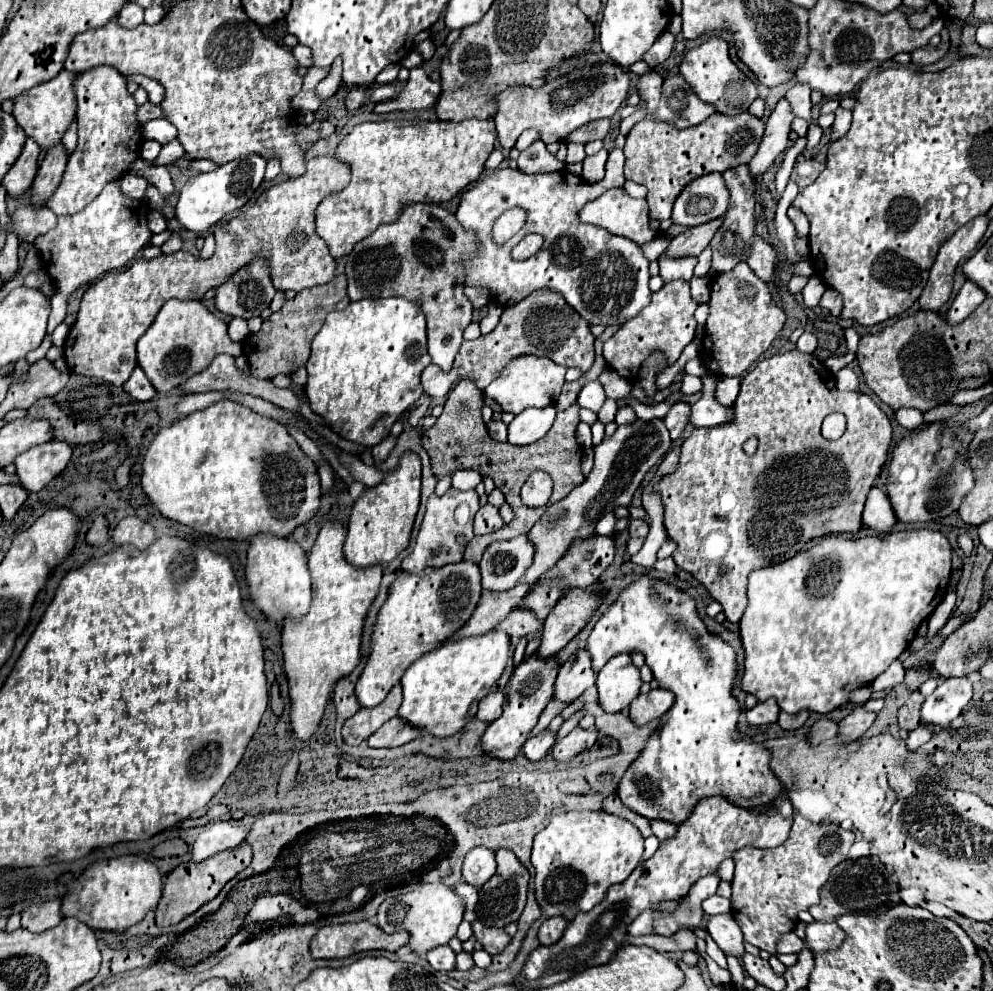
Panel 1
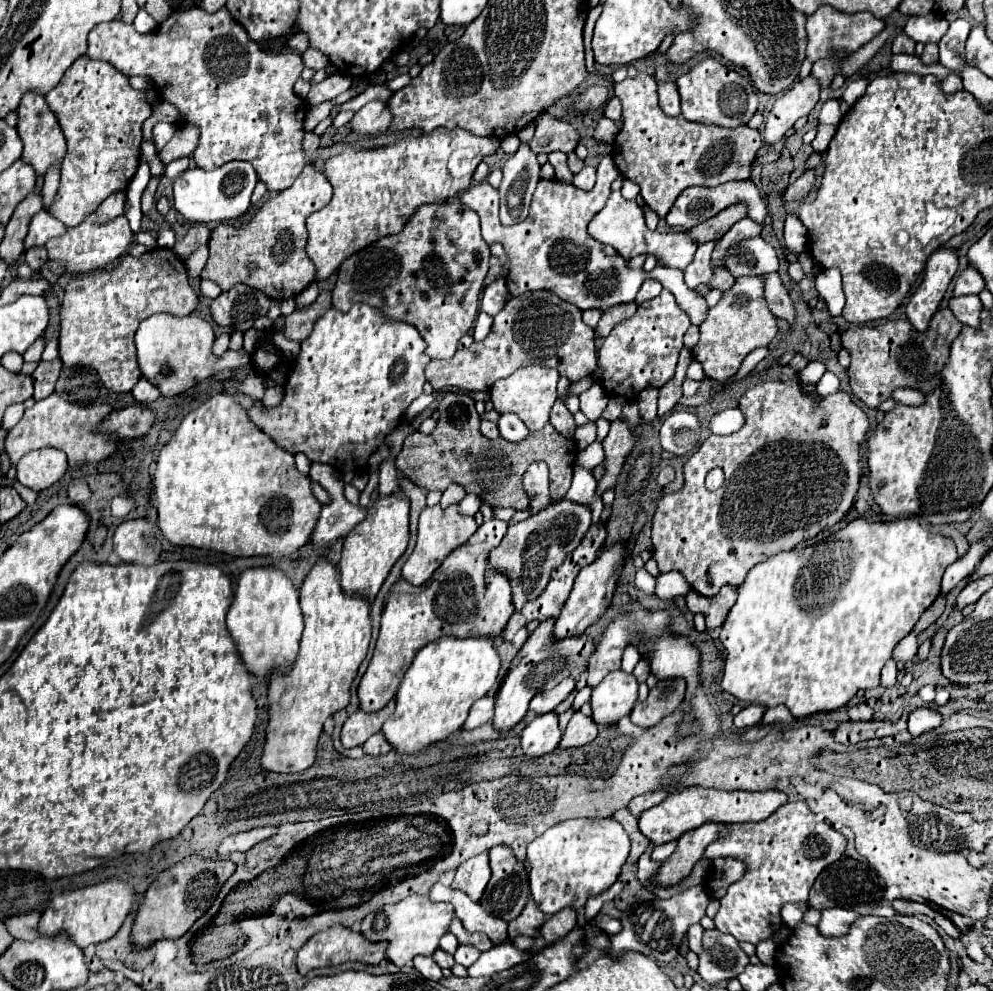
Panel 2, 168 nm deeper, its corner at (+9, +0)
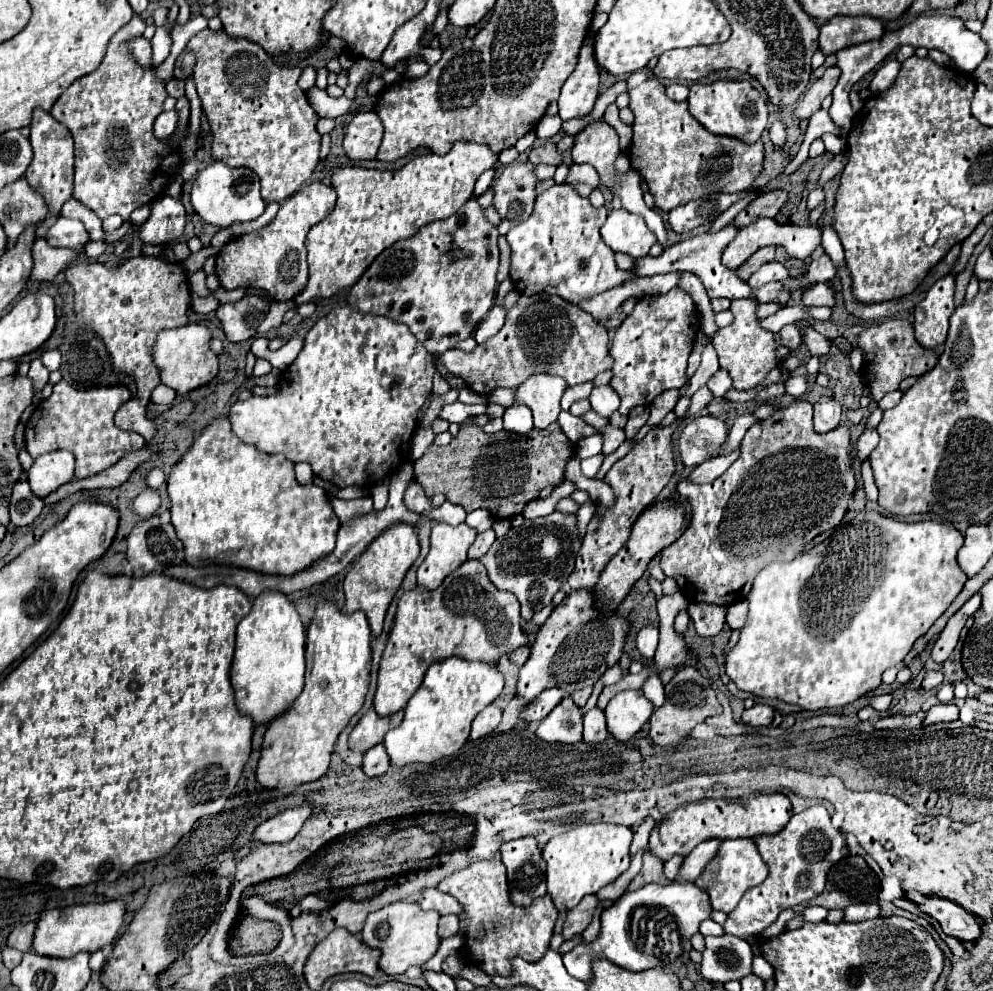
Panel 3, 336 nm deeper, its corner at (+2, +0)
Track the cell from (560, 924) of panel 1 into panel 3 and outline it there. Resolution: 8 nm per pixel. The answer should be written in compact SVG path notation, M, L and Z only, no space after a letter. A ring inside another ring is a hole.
M588 895L572 911L568 911L568 917L566 917L566 923L564 923L564 931L562 931L564 939L580 935L590 925L596 905L598 905L598 897L596 895L592 895L592 897Z

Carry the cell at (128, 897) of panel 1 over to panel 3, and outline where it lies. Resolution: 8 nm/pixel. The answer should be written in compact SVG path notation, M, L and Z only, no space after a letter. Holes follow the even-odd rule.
M122 901L45 910L36 923L32 951L36 955L46 955L46 957L74 957L80 951L94 953L114 943L122 927L122 917L124 917Z

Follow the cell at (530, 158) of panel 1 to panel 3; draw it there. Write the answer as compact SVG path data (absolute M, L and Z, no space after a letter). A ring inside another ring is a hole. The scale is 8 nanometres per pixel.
M518 157L514 163L506 165L504 171L494 179L494 207L500 215L502 235L508 227L526 221L534 209L534 167L526 157Z

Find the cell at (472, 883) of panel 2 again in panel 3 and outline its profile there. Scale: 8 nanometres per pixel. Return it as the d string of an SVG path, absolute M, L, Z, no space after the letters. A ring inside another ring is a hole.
M500 859L476 861L436 885L438 891L448 893L458 899L464 909L460 915L460 935L464 937L462 957L466 963L480 967L486 975L512 975L512 959L522 957L524 961L536 963L544 951L548 951L550 937L554 933L554 923L558 909L554 907L550 895L536 899L528 907L512 905L506 881L506 867Z

